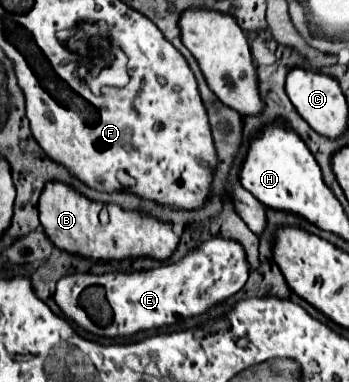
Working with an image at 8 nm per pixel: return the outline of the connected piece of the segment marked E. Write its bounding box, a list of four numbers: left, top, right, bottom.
[54,238,248,338]

